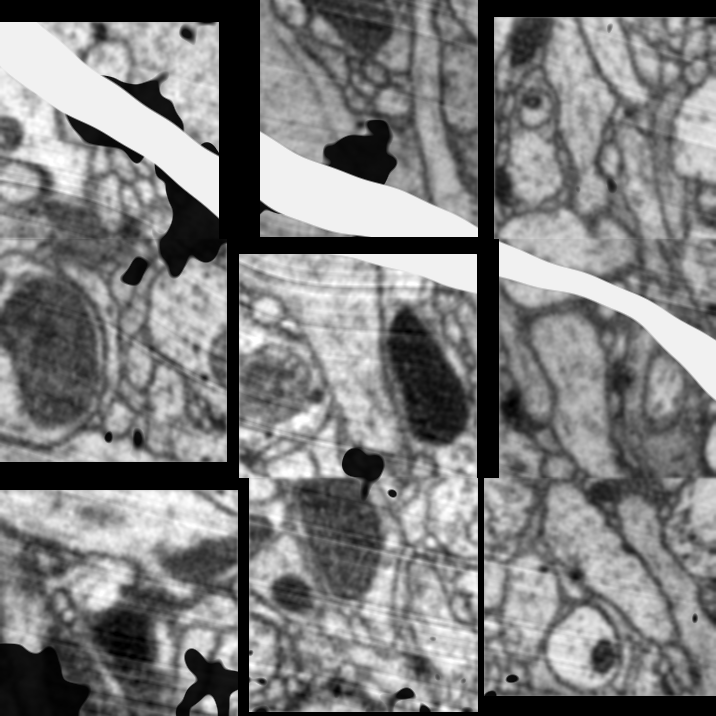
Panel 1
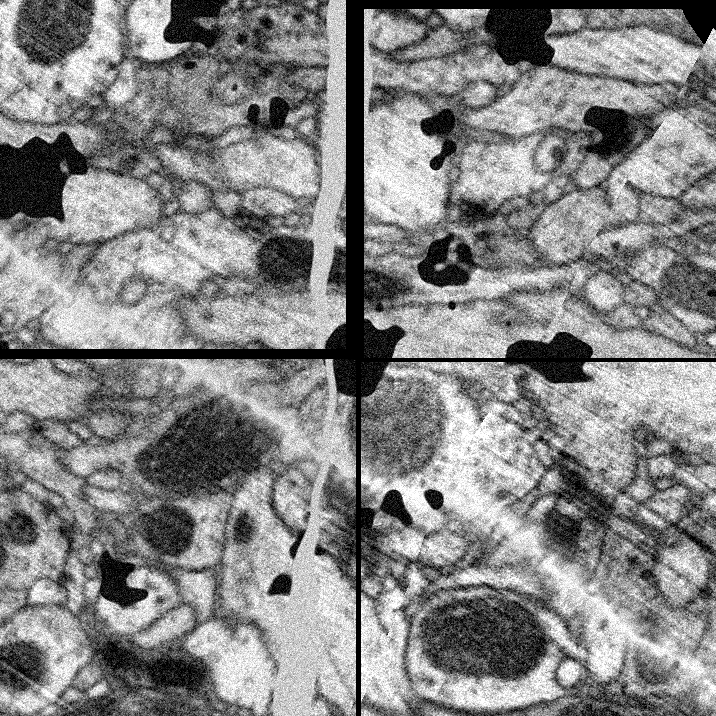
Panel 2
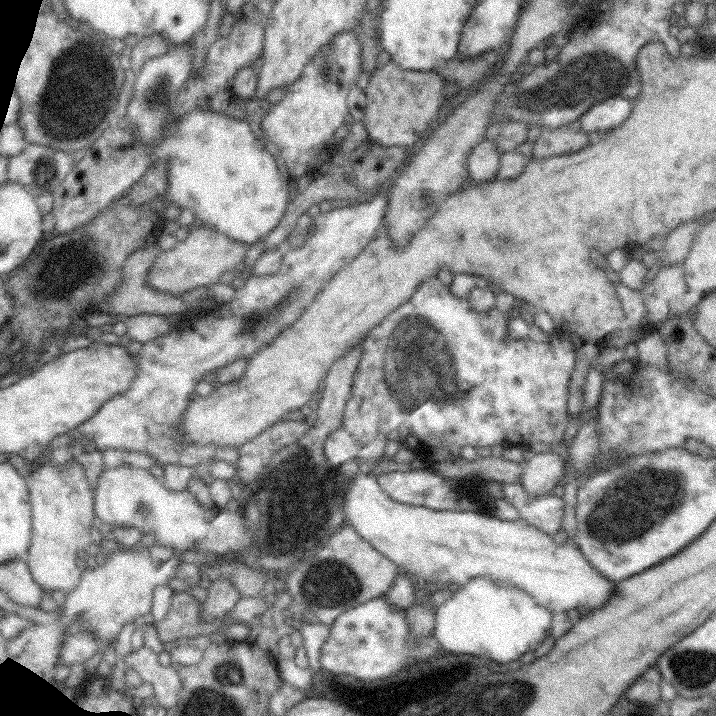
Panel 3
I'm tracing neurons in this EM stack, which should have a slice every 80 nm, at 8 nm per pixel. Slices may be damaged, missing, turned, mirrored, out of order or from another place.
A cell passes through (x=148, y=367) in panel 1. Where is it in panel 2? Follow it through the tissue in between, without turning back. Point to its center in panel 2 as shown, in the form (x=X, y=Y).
(x=442, y=549)

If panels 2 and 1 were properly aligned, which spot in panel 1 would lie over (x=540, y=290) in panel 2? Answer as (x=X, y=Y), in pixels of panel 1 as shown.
(x=422, y=137)

